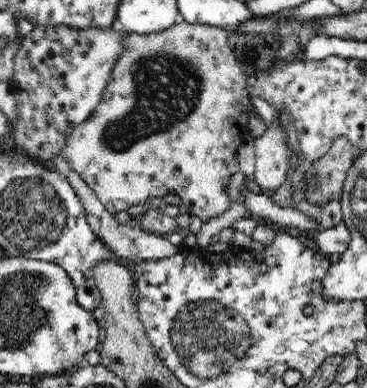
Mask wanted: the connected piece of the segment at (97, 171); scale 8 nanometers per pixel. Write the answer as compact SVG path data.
M180 19L175 25L163 32L150 31L149 34L137 34L136 31L122 32L122 51L118 54L117 62L110 71L110 80L105 86L105 92L101 94L101 102L90 114L89 118L77 125L61 150L62 160L69 161L70 169L76 173L96 198L103 204L103 207L115 216L123 214L132 206L143 205L151 198L164 197L168 194L179 196L189 209L189 214L199 217L202 222L209 221L215 216L227 212L232 204L229 197L229 182L231 176L239 170L239 163L236 159L237 149L243 143L250 141L247 123L249 116L256 112L255 103L252 102L251 88L245 81L243 70L235 60L233 50L229 47L227 39L227 28L215 25L191 24Z

